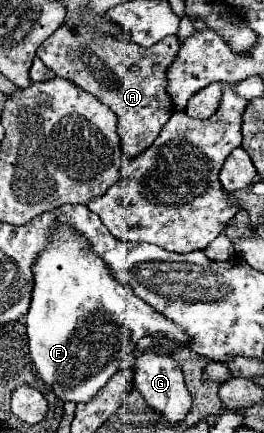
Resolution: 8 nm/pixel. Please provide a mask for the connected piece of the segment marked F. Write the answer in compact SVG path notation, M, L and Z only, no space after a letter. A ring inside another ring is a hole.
M60 227L52 235L52 243L38 255L34 263L34 291L32 303L26 315L26 329L30 339L30 357L34 367L58 399L64 403L88 403L106 383L108 379L122 367L120 359L126 359L134 353L138 339L144 335L164 333L170 339L180 343L188 341L188 335L170 323L164 315L154 311L146 301L134 295L128 285L118 283L102 259L98 259L86 245L86 239L76 235L70 227Z

